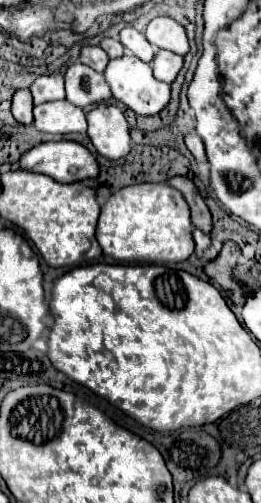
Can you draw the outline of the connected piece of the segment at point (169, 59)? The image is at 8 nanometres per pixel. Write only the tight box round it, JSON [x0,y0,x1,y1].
[151,50,183,84]

